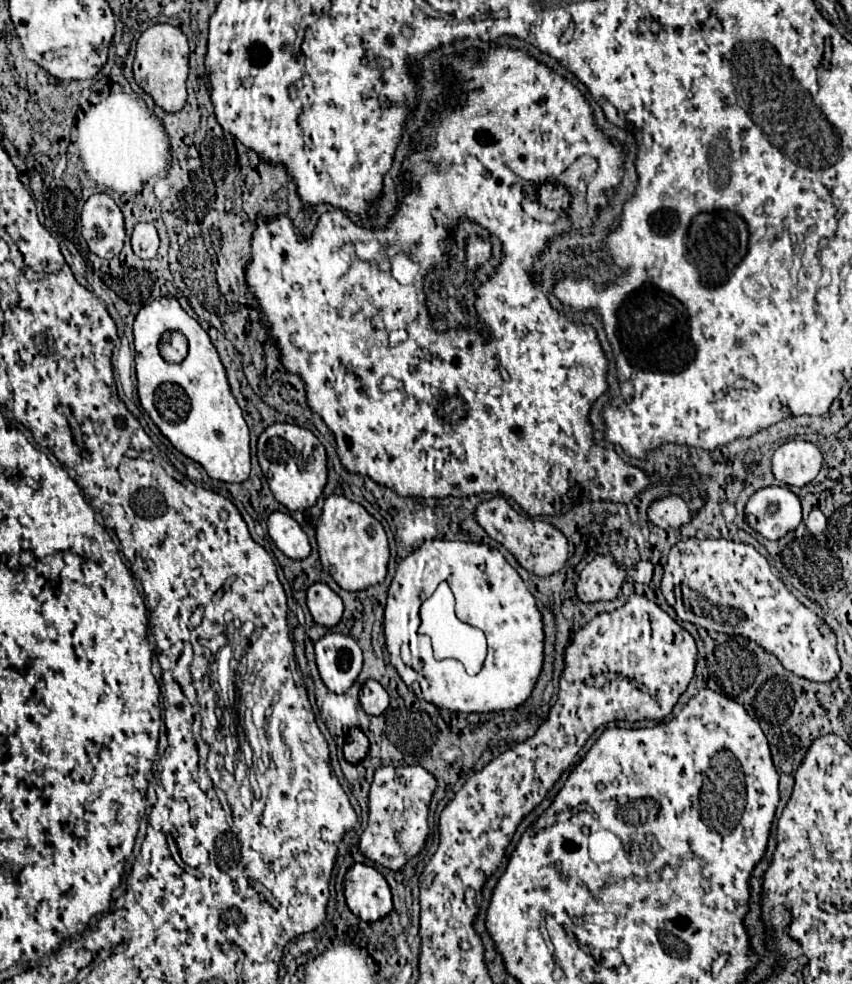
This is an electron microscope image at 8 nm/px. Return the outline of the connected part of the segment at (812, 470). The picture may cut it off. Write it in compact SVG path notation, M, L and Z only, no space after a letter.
M789 441L773 453L773 475L789 487L803 487L817 477L821 459L821 451L813 443Z

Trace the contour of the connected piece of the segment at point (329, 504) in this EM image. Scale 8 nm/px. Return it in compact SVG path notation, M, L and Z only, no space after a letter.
M343 495L325 499L323 513L317 525L319 557L325 569L333 567L335 583L345 591L363 591L371 585L383 583L389 563L389 543L383 525L367 513L367 509Z

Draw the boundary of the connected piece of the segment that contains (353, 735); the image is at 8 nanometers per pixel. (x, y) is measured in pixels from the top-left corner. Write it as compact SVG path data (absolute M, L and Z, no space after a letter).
M357 727L349 729L347 737L345 737L345 745L343 745L343 753L345 753L345 759L349 763L359 763L365 759L369 751L369 740L365 737L365 733Z

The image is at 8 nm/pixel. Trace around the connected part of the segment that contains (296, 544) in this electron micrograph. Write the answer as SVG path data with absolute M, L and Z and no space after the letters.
M275 511L269 515L267 521L269 527L269 535L275 541L275 545L279 547L281 553L285 553L291 559L305 559L311 553L309 547L309 539L305 535L305 531L299 527L299 523L281 511Z

